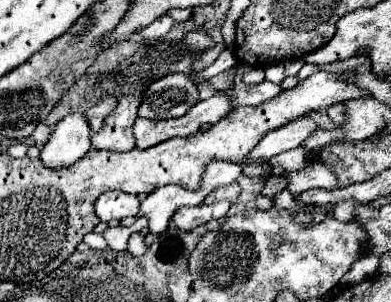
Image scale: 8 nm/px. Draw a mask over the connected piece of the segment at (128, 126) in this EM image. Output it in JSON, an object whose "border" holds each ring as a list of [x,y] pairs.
{"border":[[[192,30],[192,32],[184,34],[178,42],[146,44],[144,50],[140,50],[140,54],[132,54],[132,58],[122,62],[120,70],[116,70],[116,74],[108,74],[108,78],[102,78],[100,88],[104,90],[104,94],[116,96],[118,104],[116,104],[114,112],[105,118],[102,129],[92,136],[92,146],[96,149],[118,150],[118,152],[132,150],[134,148],[132,126],[134,126],[134,120],[138,118],[138,108],[140,108],[140,100],[144,98],[144,90],[152,82],[156,82],[156,80],[160,80],[172,72],[190,74],[192,64],[198,60],[200,52],[204,52],[208,48],[214,48],[214,40],[206,32]]]}

